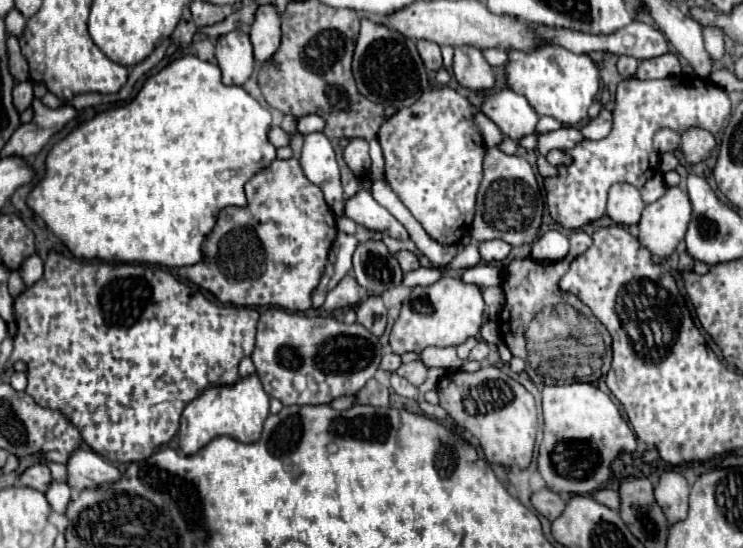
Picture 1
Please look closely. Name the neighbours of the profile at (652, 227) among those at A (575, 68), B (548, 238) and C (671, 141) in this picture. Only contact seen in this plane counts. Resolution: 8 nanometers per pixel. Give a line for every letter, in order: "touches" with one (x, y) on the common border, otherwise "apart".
A: apart
B: apart
C: apart

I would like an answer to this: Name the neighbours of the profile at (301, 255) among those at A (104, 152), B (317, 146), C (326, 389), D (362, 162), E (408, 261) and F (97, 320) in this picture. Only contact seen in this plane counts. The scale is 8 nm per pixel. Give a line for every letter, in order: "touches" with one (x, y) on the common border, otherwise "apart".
A: touches (228, 206)
B: touches (316, 185)
C: touches (277, 306)
D: apart
E: apart
F: touches (239, 306)

